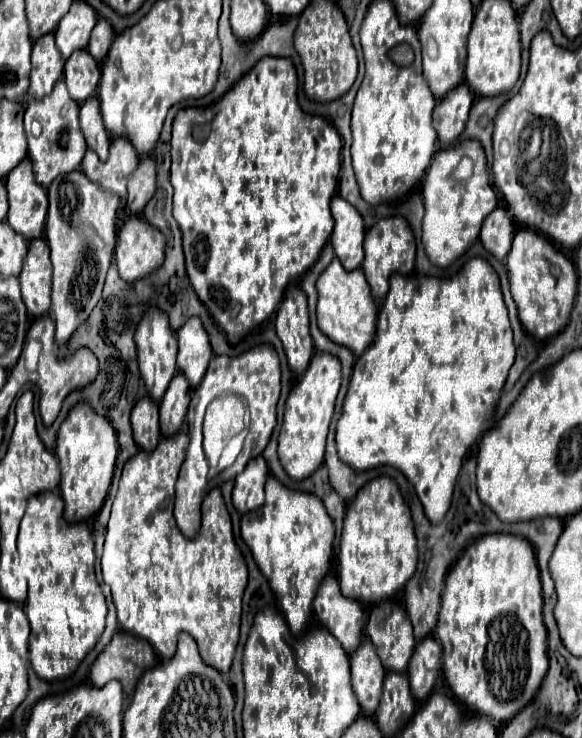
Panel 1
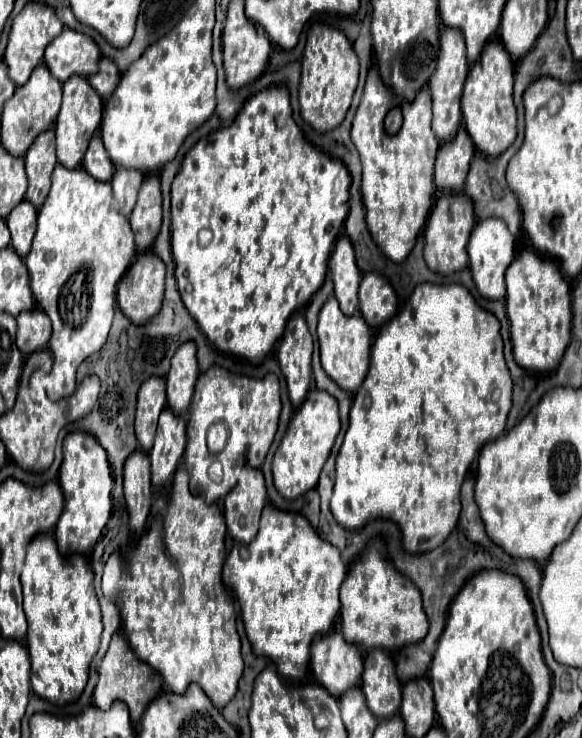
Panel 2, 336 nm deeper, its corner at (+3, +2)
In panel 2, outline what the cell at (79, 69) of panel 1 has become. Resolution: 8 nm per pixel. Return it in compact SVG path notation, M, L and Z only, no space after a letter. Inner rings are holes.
M72 77L72 81L64 83L64 101L56 119L56 155L64 167L80 167L88 139L96 133L100 125L102 109L102 97L88 85L84 77Z

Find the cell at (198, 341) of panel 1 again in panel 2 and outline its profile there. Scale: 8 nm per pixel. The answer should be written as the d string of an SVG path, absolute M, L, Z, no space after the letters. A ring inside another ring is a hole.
M184 341L180 349L172 357L172 365L166 377L166 389L168 389L168 407L176 413L182 415L186 413L192 393L194 393L194 383L198 379L198 361L196 361L196 343L194 341Z

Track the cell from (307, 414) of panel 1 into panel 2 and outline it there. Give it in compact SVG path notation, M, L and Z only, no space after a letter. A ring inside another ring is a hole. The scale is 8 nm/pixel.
M310 389L308 397L300 405L300 409L294 413L286 435L282 437L274 453L272 475L274 475L274 485L282 497L296 499L318 483L322 465L328 457L328 451L334 445L338 431L340 431L340 419L338 419L336 401L332 401L328 393L320 393L320 389Z

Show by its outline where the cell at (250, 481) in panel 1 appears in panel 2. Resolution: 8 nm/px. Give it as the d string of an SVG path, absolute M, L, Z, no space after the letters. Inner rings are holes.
M244 465L236 487L224 499L228 533L242 543L250 543L258 533L260 513L266 505L266 485L258 469Z

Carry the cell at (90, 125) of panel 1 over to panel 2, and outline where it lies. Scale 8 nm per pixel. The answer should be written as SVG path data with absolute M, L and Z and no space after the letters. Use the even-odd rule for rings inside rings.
M94 135L84 151L82 167L96 179L96 181L110 181L114 173L114 165L104 149L104 143L100 141L98 135Z

